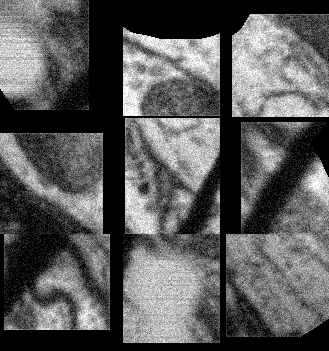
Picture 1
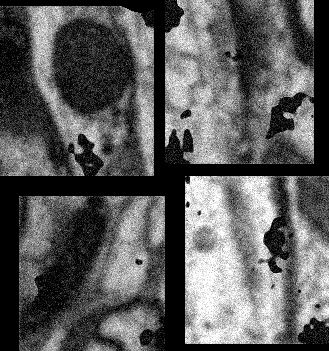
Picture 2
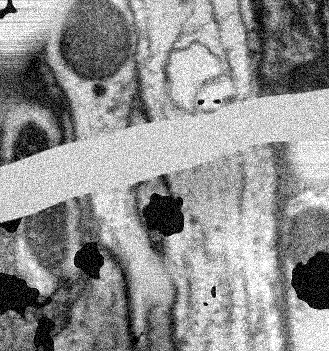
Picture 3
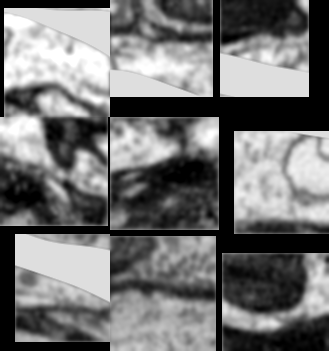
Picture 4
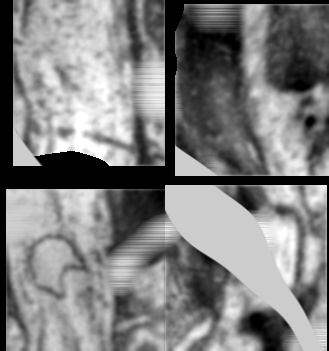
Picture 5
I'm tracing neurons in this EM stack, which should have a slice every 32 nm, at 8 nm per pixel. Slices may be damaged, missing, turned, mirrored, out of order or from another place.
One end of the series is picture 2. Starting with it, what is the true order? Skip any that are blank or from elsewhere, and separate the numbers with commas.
2, 1, 4, 5, 3

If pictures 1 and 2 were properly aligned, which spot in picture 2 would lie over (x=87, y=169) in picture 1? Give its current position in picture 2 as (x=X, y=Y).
(x=95, y=95)

